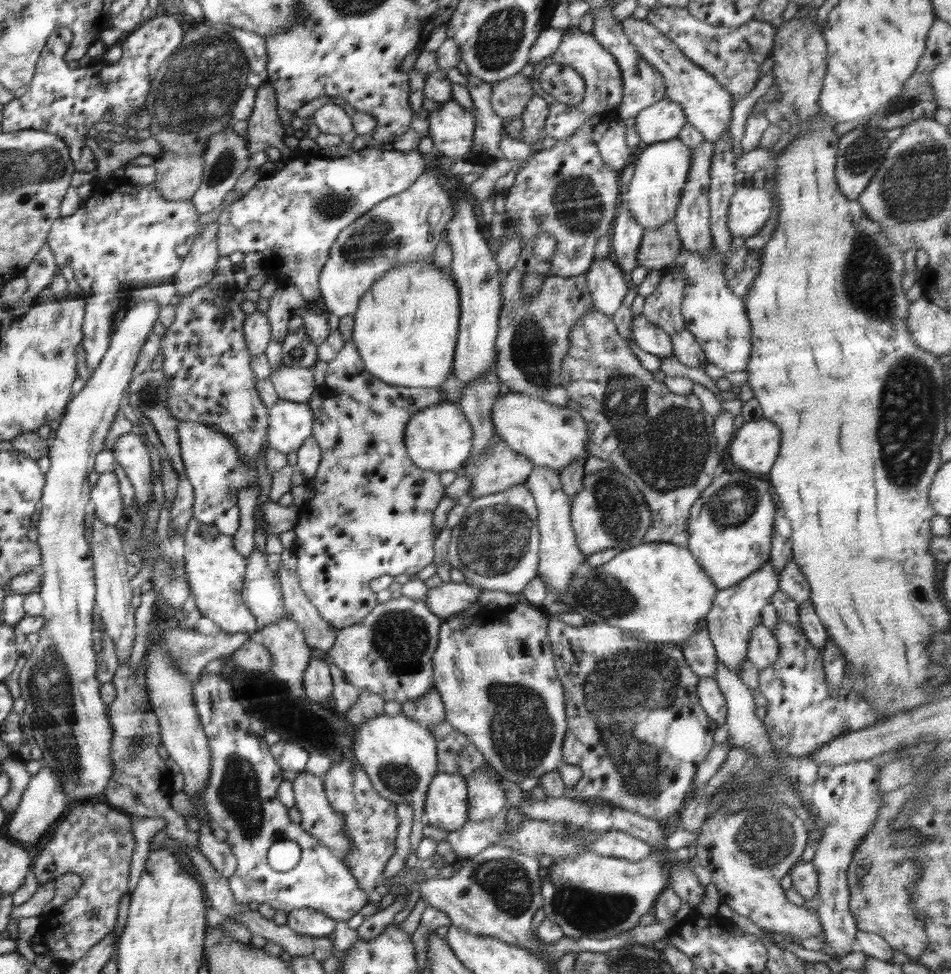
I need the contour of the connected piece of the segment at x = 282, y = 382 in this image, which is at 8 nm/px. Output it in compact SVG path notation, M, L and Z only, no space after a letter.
M280 365L269 374L281 400L308 403L314 389L312 368Z

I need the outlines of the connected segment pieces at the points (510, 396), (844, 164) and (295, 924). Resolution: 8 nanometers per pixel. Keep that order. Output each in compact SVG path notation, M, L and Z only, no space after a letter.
M508 392L505 396L498 396L493 407L493 422L496 435L499 435L501 440L517 454L522 454L525 458L528 458L534 466L545 467L560 474L573 463L585 464L590 456L588 424L584 421L584 418L581 418L570 408L559 408L542 399L522 397L515 392Z
M858 125L854 129L843 134L836 143L836 182L840 192L849 200L857 200L876 170L880 168L886 150L892 144L891 139L886 137L886 130L879 127Z
M297 909L287 916L289 928L302 937L329 937L336 929L337 921L318 910Z

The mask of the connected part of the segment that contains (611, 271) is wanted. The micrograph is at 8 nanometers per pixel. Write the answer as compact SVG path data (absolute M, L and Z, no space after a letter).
M611 256L602 260L592 258L585 273L596 310L612 318L632 286L627 275L616 266Z

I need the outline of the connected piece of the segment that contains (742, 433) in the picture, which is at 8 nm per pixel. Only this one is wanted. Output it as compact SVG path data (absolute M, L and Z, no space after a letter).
M766 418L746 422L730 440L728 454L740 469L762 474L770 473L778 459L781 444L780 428Z

